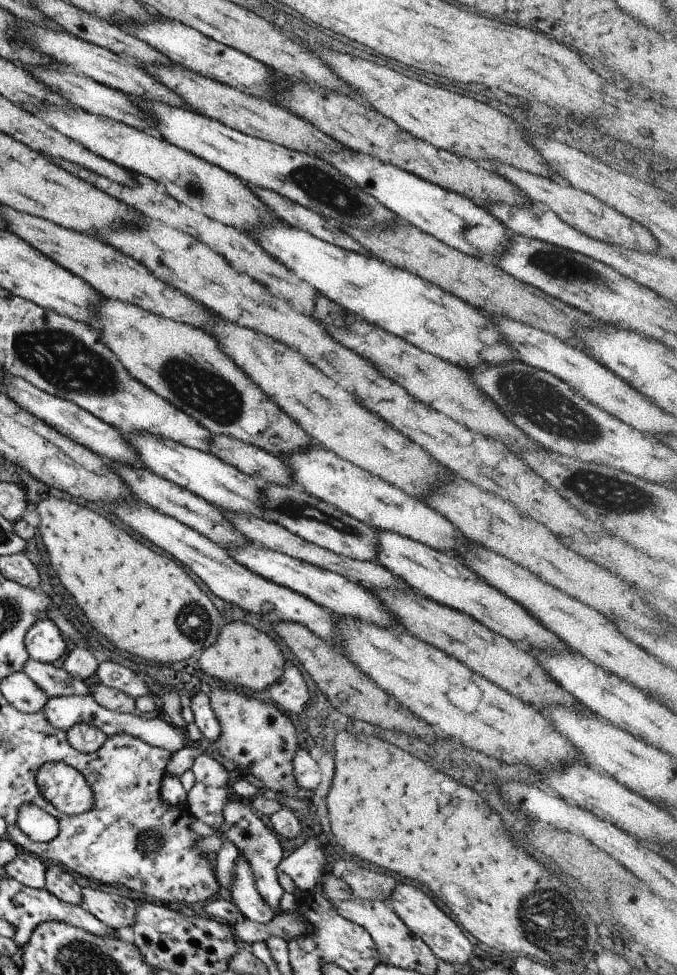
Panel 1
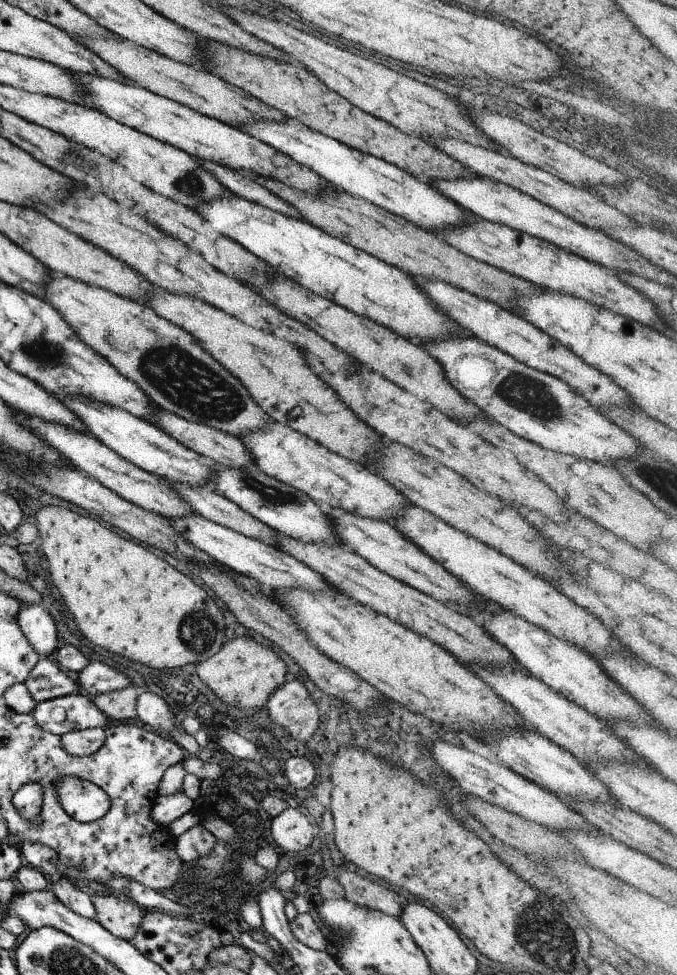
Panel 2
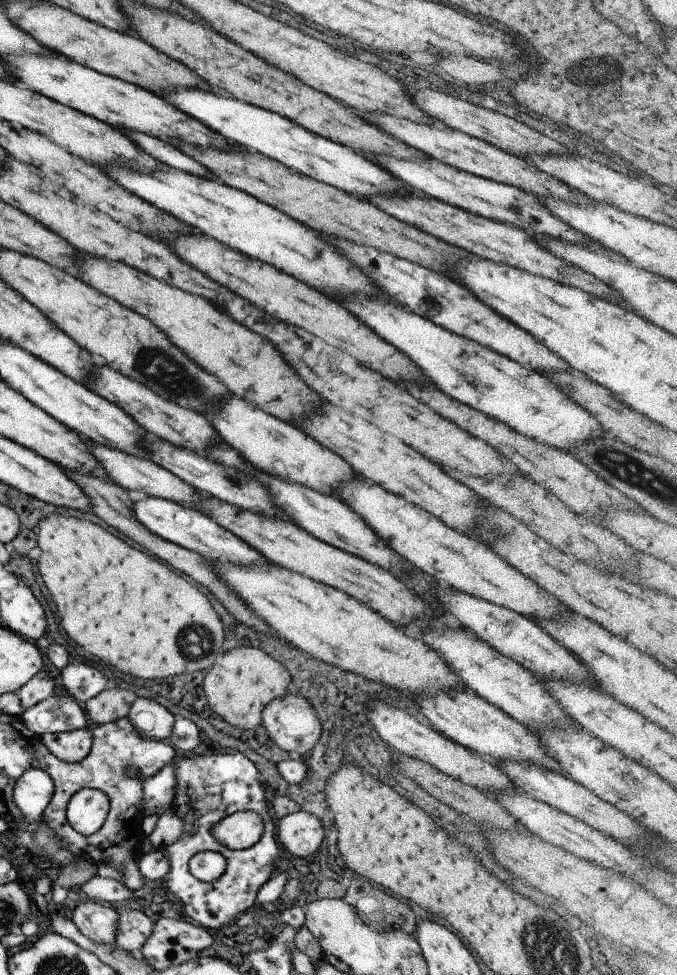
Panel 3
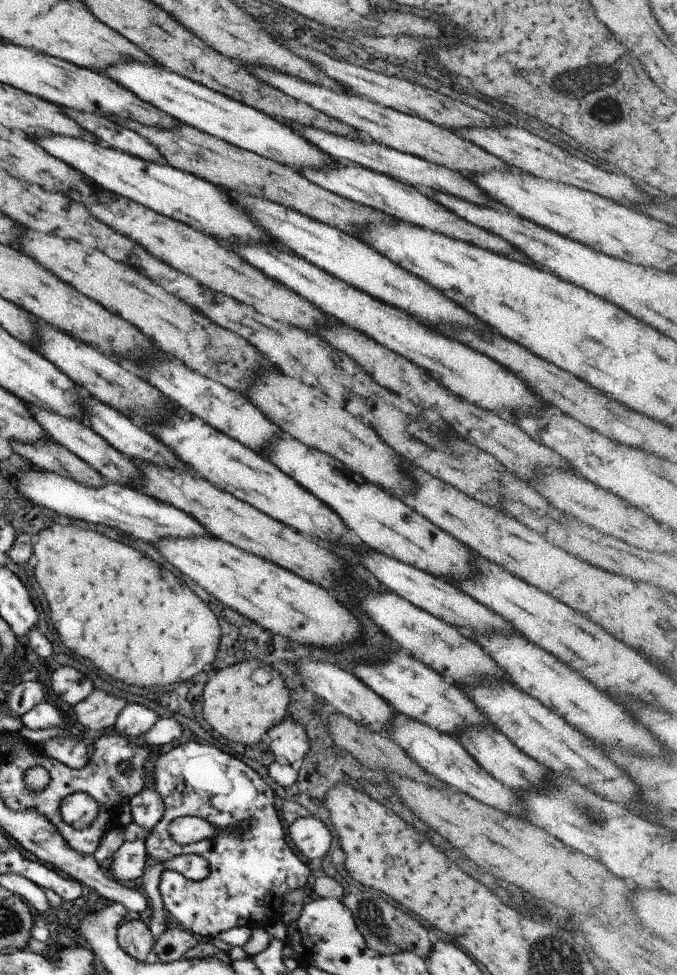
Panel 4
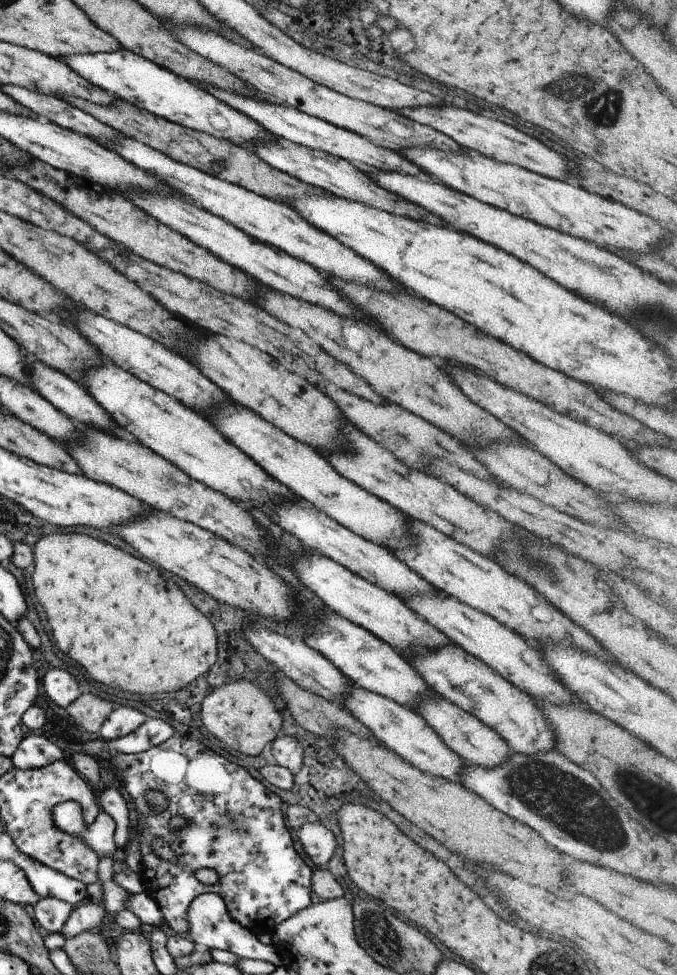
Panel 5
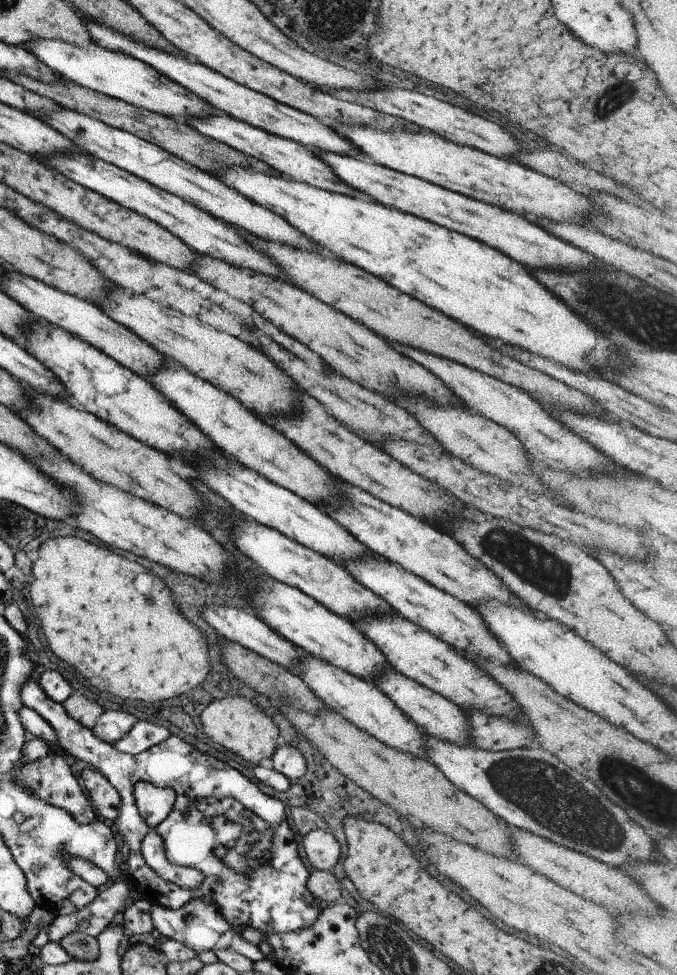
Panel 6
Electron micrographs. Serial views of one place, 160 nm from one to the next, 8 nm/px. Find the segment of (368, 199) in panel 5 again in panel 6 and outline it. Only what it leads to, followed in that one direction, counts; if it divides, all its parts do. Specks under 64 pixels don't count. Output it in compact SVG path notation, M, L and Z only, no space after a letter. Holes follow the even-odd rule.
M216 112L211 117L193 117L185 119L190 127L206 137L218 140L243 154L252 156L261 162L274 168L284 178L293 179L300 183L307 183L318 189L332 193L347 195L348 197L360 197L359 193L334 175L334 172L316 154L317 151L303 147L289 139L284 139L257 127L252 127L243 121L235 120L229 115Z

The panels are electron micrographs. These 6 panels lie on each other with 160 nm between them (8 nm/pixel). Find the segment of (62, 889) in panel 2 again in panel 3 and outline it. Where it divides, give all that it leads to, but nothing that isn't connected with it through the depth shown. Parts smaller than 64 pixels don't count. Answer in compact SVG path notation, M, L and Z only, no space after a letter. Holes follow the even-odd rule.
M93 900L80 902L71 911L70 919L90 941L103 941L119 949L114 941L116 912L111 904L105 906Z

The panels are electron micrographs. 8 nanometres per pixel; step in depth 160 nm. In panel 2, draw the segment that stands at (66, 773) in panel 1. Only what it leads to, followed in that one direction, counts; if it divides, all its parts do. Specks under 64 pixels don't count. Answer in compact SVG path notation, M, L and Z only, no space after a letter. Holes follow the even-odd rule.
M63 775L53 783L57 800L67 816L79 822L101 818L110 805L103 789L75 775Z

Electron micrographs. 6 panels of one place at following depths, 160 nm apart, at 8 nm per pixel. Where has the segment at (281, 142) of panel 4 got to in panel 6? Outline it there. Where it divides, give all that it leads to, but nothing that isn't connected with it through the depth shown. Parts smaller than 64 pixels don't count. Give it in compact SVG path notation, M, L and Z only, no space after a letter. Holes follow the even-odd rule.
M56 40L32 41L21 47L33 53L45 66L58 72L63 80L122 100L137 108L183 122L193 117L211 117L216 113L211 105L204 103L198 96L128 54L97 46L84 49Z

